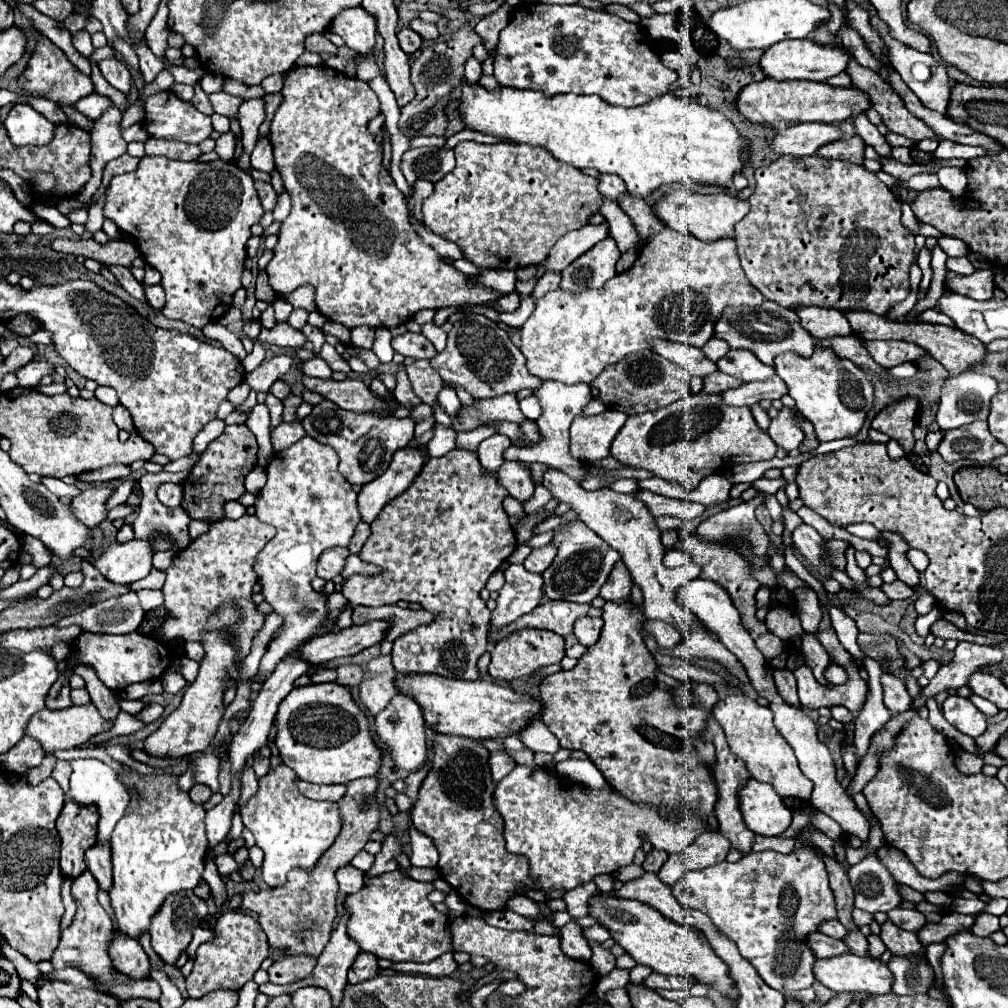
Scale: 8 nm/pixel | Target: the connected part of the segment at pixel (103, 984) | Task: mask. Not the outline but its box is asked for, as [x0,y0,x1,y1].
[53,871,161,1001]

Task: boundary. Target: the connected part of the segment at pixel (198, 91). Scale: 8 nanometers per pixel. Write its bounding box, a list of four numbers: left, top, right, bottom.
[191,83,214,116]

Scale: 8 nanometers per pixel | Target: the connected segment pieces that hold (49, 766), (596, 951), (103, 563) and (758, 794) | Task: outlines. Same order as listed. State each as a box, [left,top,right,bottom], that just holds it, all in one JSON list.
[[25,757,57,785],[587,941,615,977],[91,541,153,585],[741,779,793,837]]

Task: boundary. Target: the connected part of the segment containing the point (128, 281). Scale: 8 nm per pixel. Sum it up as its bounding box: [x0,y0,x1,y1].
[109,265,145,301]

